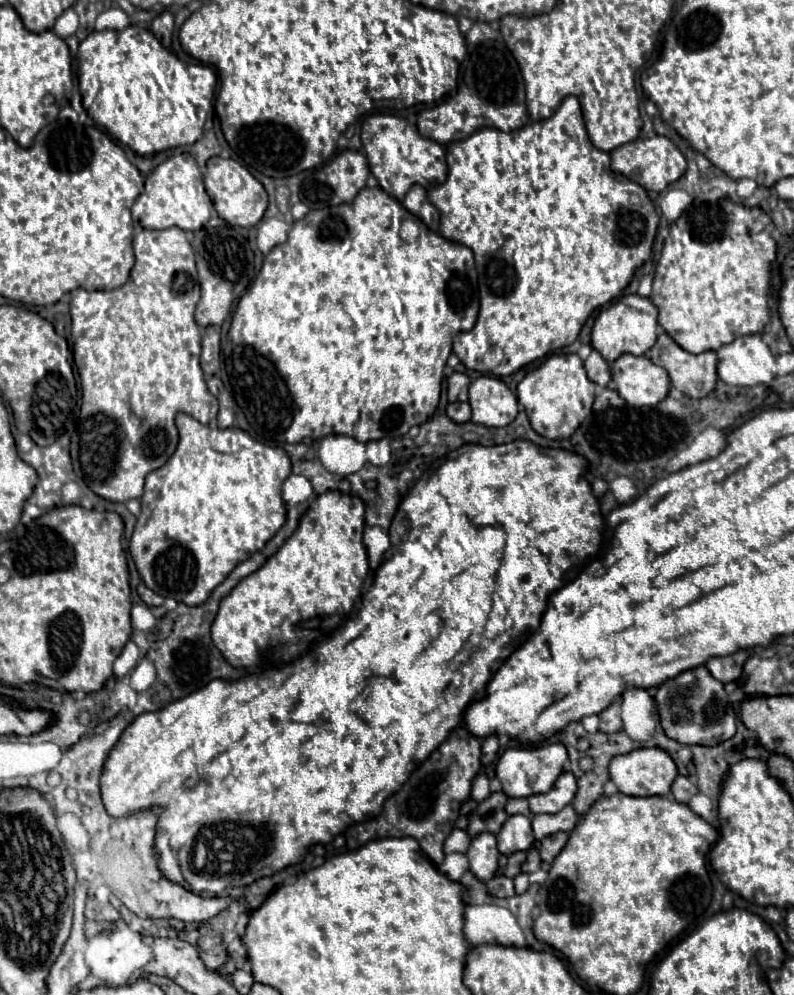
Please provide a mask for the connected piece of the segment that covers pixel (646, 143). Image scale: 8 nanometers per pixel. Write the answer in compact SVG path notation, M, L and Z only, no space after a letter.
M655 135L651 139L637 139L633 143L613 149L611 151L611 169L615 173L621 173L627 179L643 185L643 189L647 189L647 191L661 193L667 189L667 185L675 183L685 173L687 161L681 155L681 151L667 137Z

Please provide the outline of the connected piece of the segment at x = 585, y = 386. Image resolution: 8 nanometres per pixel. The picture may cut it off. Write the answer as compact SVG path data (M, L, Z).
M551 355L541 367L525 375L517 387L517 399L523 405L535 433L547 439L567 439L591 413L595 383L587 377L583 361L577 355Z

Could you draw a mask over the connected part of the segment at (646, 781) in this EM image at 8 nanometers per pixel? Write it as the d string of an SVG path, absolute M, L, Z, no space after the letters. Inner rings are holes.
M659 747L653 749L635 749L627 755L613 757L609 765L611 781L625 795L671 795L671 783L677 777L677 767L673 759Z

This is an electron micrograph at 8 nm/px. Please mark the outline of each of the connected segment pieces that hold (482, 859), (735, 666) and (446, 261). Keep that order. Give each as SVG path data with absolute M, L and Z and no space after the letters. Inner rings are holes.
M481 833L479 837L471 839L471 845L467 849L467 857L469 857L471 871L475 873L475 877L479 881L489 881L499 869L499 865L497 865L499 851L497 851L495 835Z
M737 651L733 655L713 657L713 659L709 659L705 663L705 667L717 681L729 683L729 681L737 681L739 679L745 659L747 659L747 651Z
M361 189L353 203L343 203L327 209L313 209L305 219L295 221L285 245L277 245L263 259L263 267L253 281L251 289L239 299L239 305L231 318L229 339L233 345L233 369L237 379L233 379L233 395L241 411L245 413L251 429L267 441L267 435L281 443L301 443L305 437L321 439L325 435L349 435L361 443L377 439L399 439L411 427L425 423L439 403L443 367L451 355L453 337L459 331L471 331L479 313L479 293L475 289L475 261L473 251L465 245L451 243L441 235L429 231L423 221L407 213L399 201L383 193L383 189ZM405 219L411 219L419 225L421 233L413 243L407 243L399 237L399 227Z

